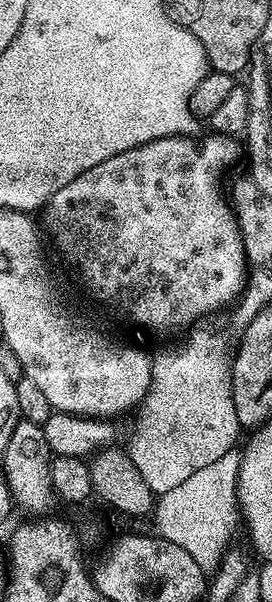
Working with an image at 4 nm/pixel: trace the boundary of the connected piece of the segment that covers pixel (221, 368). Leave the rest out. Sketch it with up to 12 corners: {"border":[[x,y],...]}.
{"border":[[244,325],[155,350],[127,453],[157,496],[234,449]]}

